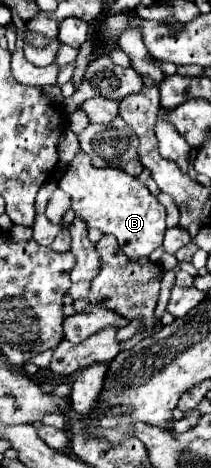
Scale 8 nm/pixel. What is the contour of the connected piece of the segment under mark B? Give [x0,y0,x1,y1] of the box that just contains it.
[58,151,166,259]

